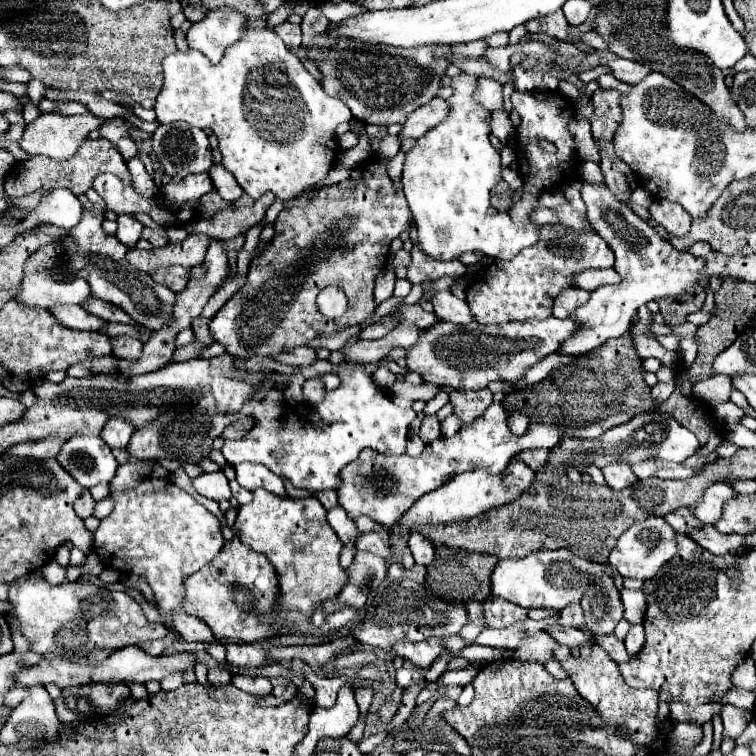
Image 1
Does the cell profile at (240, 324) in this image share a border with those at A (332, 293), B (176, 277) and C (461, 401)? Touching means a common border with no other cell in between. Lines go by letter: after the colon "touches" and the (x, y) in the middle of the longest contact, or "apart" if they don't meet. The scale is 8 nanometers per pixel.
A: touches (326, 287)
B: apart
C: apart

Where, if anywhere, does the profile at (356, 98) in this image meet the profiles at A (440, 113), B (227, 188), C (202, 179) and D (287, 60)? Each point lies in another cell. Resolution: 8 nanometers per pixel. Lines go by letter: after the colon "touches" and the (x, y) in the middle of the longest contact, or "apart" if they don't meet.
A: touches (417, 108)
B: apart
C: apart
D: touches (337, 99)

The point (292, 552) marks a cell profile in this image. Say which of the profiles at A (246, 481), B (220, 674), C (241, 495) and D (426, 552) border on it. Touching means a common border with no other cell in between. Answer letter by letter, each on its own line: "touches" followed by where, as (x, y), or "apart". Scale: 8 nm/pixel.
A: touches (271, 492)
B: apart
C: touches (250, 501)
D: apart

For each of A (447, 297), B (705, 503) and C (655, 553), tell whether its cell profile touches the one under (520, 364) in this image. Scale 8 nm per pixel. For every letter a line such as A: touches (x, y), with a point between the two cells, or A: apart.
A: touches (456, 323)
B: apart
C: apart

